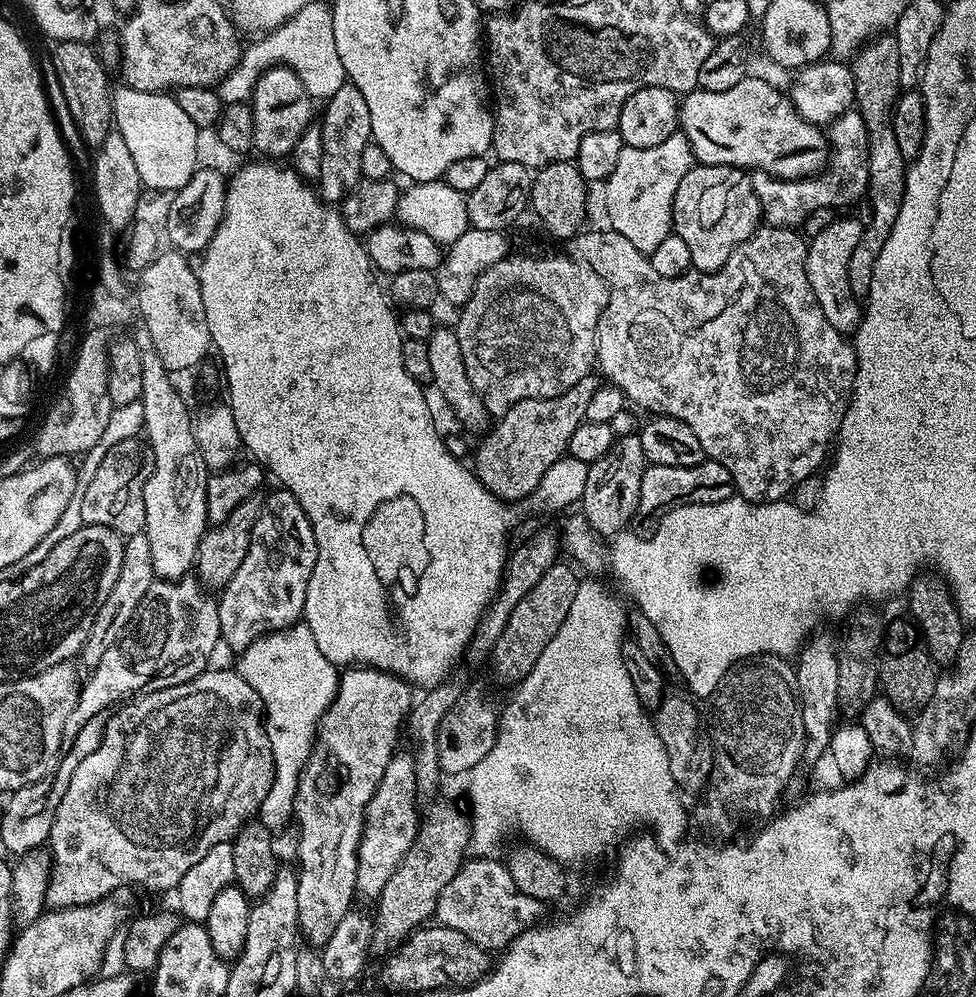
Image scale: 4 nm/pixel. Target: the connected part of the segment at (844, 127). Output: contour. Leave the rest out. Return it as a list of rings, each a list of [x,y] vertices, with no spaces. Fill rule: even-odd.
[[[855,110],[844,112],[830,124],[826,135],[830,141],[830,155],[823,172],[817,172],[814,176],[803,176],[801,180],[783,180],[777,176],[771,176],[768,172],[759,170],[751,173],[754,194],[758,194],[758,202],[763,219],[774,228],[799,229],[804,220],[814,214],[819,208],[831,208],[841,210],[847,204],[855,205],[865,199],[868,191],[868,134],[866,122],[862,122],[862,114]]]

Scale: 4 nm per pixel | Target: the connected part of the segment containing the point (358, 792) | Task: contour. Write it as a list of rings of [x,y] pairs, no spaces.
[[[348,666],[339,673],[334,698],[320,720],[320,731],[316,734],[316,742],[312,745],[312,753],[308,756],[308,763],[304,765],[304,771],[300,774],[294,813],[294,824],[300,827],[300,864],[298,863],[298,875],[296,877],[298,882],[298,932],[309,945],[323,946],[334,933],[334,928],[338,925],[342,916],[353,907],[352,898],[354,899],[357,895],[356,855],[358,854],[358,846],[360,845],[360,838],[364,829],[366,806],[370,802],[374,790],[378,790],[378,782],[382,782],[382,774],[386,770],[386,762],[390,762],[390,758],[398,751],[399,744],[396,743],[400,740],[400,728],[402,732],[406,724],[406,717],[409,715],[414,703],[414,695],[412,696],[411,691],[413,692],[413,689],[407,680],[402,680],[398,676],[391,676],[389,672],[380,672],[377,668],[367,666]]]

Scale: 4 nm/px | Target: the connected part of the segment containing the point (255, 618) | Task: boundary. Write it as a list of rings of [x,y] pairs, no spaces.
[[[277,490],[265,495],[258,522],[252,527],[246,558],[242,558],[242,566],[218,596],[221,641],[239,654],[260,636],[297,623],[304,615],[306,586],[315,561],[314,530],[294,494]]]

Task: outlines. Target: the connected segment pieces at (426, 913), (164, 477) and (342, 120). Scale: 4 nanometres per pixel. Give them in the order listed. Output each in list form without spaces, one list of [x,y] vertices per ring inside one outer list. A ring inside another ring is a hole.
[[[437,798],[423,809],[416,836],[402,862],[390,874],[390,882],[383,887],[375,901],[376,914],[372,921],[371,951],[384,958],[417,928],[427,925],[436,913],[440,892],[454,878],[469,849],[472,821],[469,813],[444,798]]]
[[[143,326],[137,327],[136,340],[144,344],[140,352],[138,367],[140,369],[139,402],[144,415],[143,435],[148,435],[148,444],[152,447],[152,473],[147,473],[142,484],[142,511],[144,514],[143,531],[150,542],[150,558],[152,571],[161,580],[178,580],[187,575],[195,565],[198,542],[202,542],[205,532],[210,525],[206,514],[206,486],[209,471],[204,467],[202,454],[198,450],[198,442],[192,433],[190,408],[186,405],[185,397],[180,396],[174,387],[170,386],[169,371],[164,368],[162,359],[151,345],[151,336]]]
[[[345,82],[333,96],[327,97],[325,104],[328,105],[324,108],[324,117],[318,120],[321,132],[318,195],[325,202],[340,202],[353,183],[352,176],[354,178],[360,176],[360,155],[372,140],[370,110],[366,107],[366,98],[362,98],[362,90],[358,90],[358,86],[354,86],[351,82]]]

